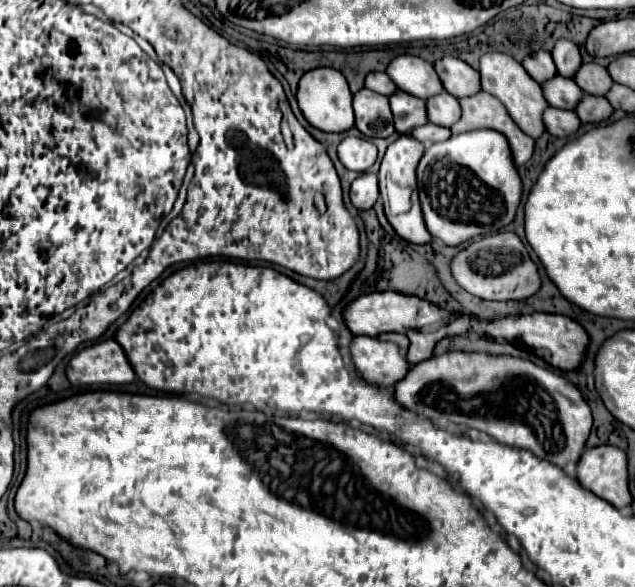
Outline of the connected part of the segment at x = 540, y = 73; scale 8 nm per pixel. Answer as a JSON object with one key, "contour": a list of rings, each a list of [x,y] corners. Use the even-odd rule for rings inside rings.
{"contour":[[[536,50],[534,54],[526,56],[522,60],[522,66],[526,68],[526,72],[536,80],[536,82],[544,82],[548,78],[552,78],[556,74],[556,66],[554,60],[550,56],[550,52],[546,50]]]}

